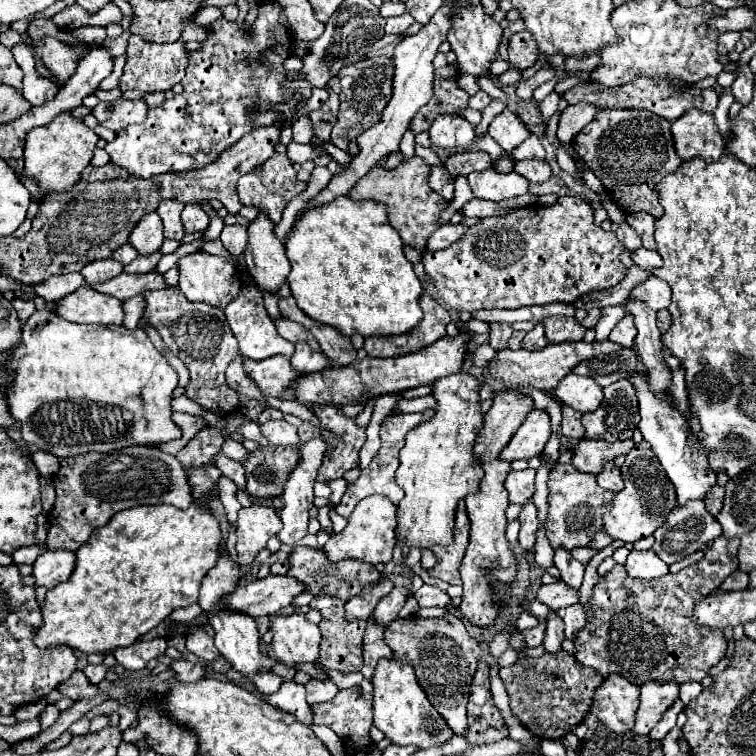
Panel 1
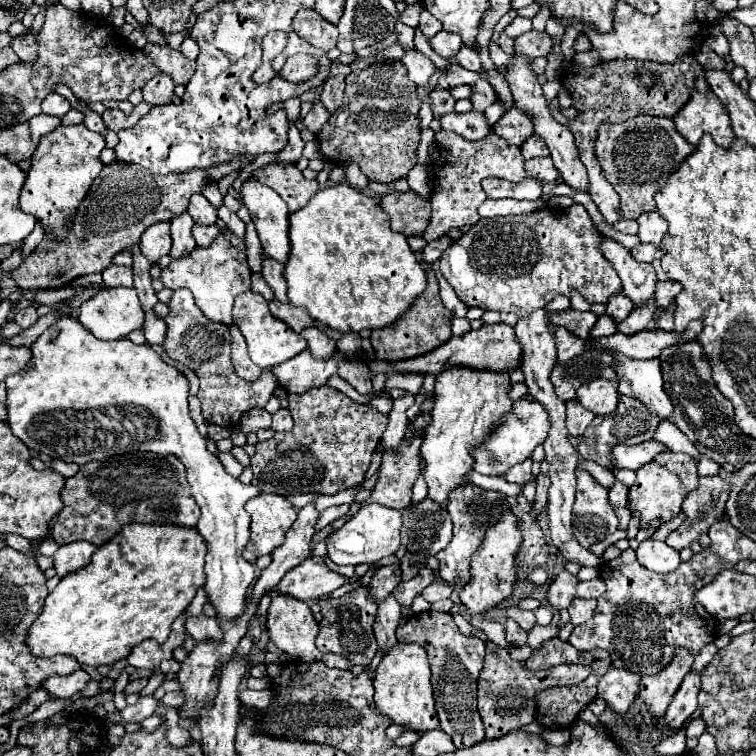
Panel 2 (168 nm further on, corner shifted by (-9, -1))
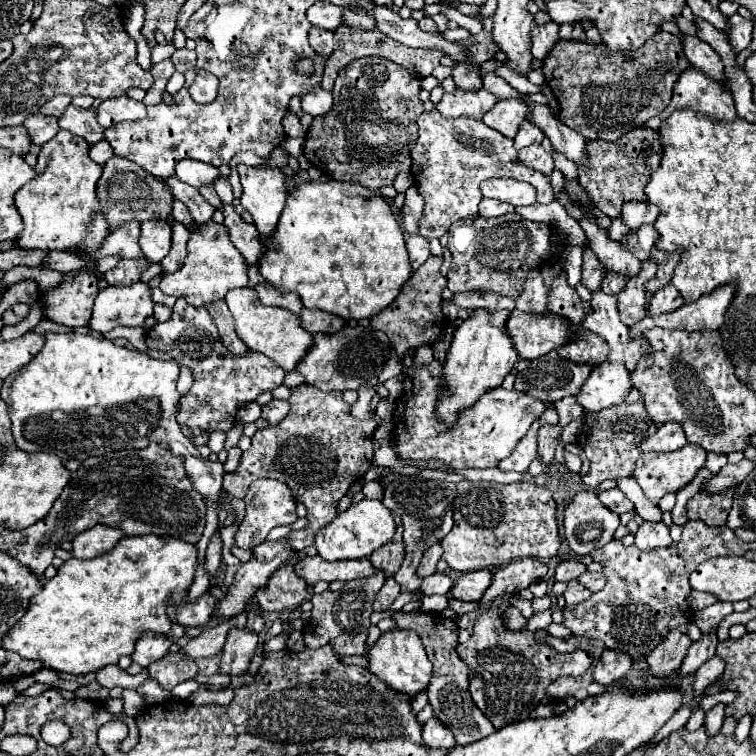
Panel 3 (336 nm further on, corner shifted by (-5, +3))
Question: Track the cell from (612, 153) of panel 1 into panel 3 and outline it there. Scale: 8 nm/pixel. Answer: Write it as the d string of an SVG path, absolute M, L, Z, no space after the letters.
M642 125L634 127L630 133L624 133L618 141L588 141L586 151L586 163L578 163L578 181L602 213L616 219L620 217L626 201L648 201L644 187L662 161L662 139L658 129Z

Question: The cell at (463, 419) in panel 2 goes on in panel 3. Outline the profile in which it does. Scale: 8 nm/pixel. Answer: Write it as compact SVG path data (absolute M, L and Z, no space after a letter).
M476 309L472 317L468 317L464 323L456 327L452 345L444 361L442 387L438 389L438 403L436 403L436 417L448 429L458 423L460 409L472 407L478 401L478 397L482 397L482 393L500 387L504 377L514 369L518 355L504 329L508 315L510 315L508 311L494 311L490 315L484 309Z

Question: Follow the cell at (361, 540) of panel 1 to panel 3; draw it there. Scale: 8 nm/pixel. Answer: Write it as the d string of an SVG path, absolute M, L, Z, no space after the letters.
M362 499L358 503L352 503L344 513L340 513L330 525L322 529L322 533L316 535L316 549L318 555L326 561L342 561L342 559L366 559L374 549L386 545L386 541L392 541L396 531L396 523L392 519L392 511L384 507L378 499Z

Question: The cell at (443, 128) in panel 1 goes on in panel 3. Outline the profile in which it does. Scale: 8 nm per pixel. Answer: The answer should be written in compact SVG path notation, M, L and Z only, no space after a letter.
M456 89L452 95L446 93L436 109L446 119L478 117L478 121L480 121L494 107L494 103L496 103L496 97L492 93L486 93L484 89L480 89L480 91Z

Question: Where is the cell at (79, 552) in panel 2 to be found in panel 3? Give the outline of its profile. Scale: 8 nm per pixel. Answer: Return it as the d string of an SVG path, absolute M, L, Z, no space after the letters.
M96 525L96 527L80 533L72 541L70 553L74 559L94 559L94 557L110 551L120 541L120 537L124 537L124 533L120 529Z

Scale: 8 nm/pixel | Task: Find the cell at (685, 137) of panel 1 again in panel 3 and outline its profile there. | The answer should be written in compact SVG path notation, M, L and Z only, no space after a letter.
M692 67L680 75L678 83L674 85L674 97L670 105L652 117L648 127L660 127L660 121L666 121L674 111L680 109L692 109L716 121L732 121L736 117L732 93L724 85L712 81Z

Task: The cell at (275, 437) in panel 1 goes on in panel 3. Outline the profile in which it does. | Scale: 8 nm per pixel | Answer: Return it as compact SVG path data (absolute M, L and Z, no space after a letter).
M272 399L268 405L262 407L262 417L270 423L270 425L278 425L286 413L290 413L290 405L288 401L280 401L280 399Z

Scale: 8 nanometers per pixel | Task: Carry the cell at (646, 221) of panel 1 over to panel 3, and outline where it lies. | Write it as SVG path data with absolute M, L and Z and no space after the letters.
M628 201L622 207L622 221L634 231L638 225L654 225L658 219L658 207L652 203L640 203L640 201Z

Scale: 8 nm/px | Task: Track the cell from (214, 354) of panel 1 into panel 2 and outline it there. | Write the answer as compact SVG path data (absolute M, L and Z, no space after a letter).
M178 289L178 293L172 295L168 307L170 313L166 317L166 341L162 347L170 355L170 359L190 367L198 375L198 399L202 401L202 415L206 423L220 427L236 427L242 413L254 407L264 407L276 391L278 379L270 371L264 371L264 379L256 379L250 383L234 373L230 361L228 325L214 323L208 317L202 317L202 313L198 313L198 307L194 305L194 297L190 297L190 291L186 289Z

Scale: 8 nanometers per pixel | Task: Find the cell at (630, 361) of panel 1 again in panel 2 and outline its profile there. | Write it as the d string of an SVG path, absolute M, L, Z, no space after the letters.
M590 349L584 355L578 355L566 363L556 363L550 373L550 381L554 385L556 395L562 401L570 401L574 399L576 389L586 381L592 381L594 377L616 379L612 361L614 359L608 353Z

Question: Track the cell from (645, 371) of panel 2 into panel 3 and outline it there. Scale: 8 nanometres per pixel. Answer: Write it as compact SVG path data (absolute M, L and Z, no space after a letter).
M602 291L592 293L590 305L592 305L592 313L582 321L582 325L588 327L590 331L598 333L598 335L608 343L610 355L606 357L606 361L612 363L614 359L618 359L618 361L622 361L622 363L628 367L628 371L632 373L632 371L636 369L636 365L638 365L638 357L646 357L646 353L650 353L650 345L646 345L646 339L644 339L644 337L640 337L638 341L636 341L636 339L630 339L628 327L626 327L626 325L620 321L620 317L618 317L618 301L616 301L616 295L606 295L606 293L602 293Z

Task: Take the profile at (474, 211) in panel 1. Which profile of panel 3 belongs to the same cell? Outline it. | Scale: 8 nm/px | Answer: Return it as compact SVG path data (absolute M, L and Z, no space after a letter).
M482 199L480 201L480 215L482 217L498 217L504 213L512 213L516 207L504 201L494 201L494 199Z

